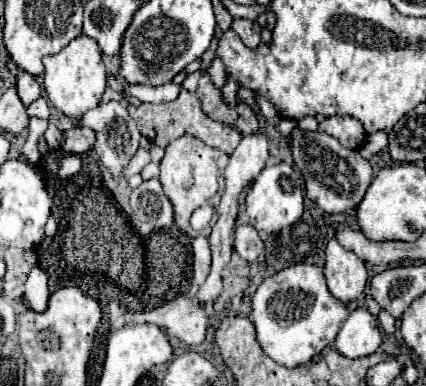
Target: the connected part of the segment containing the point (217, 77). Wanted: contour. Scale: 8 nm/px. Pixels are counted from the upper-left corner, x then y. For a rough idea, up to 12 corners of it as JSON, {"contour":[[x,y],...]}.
{"contour":[[214,58],[208,68],[212,82],[220,88],[226,80],[224,64]]}

